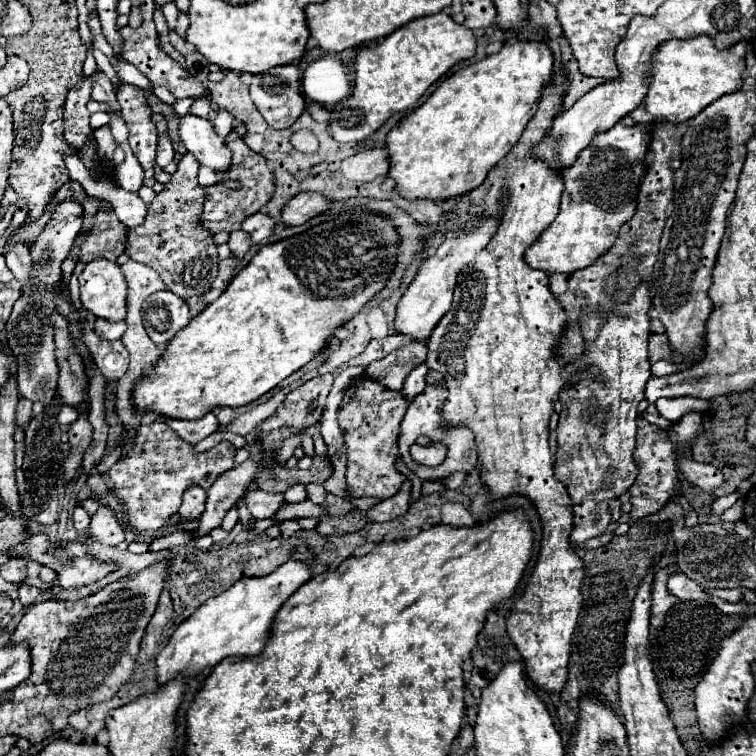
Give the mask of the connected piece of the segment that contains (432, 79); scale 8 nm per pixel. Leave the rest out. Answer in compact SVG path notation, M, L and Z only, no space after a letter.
M446 13L426 15L414 19L388 35L374 49L362 49L356 57L356 79L352 95L346 103L332 107L330 131L340 143L364 141L372 135L392 113L412 107L426 89L448 73L456 63L466 61L476 51L474 33L452 21Z

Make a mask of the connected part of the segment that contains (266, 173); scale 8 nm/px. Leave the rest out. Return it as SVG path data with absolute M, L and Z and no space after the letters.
M232 131L226 137L226 143L232 151L232 169L230 173L218 173L222 179L230 179L230 181L240 181L242 189L228 189L224 185L210 185L206 191L206 201L204 201L204 213L202 213L202 227L206 227L212 233L218 231L238 231L242 221L254 213L258 213L270 199L274 193L274 175L268 169L268 163L262 155L254 153L248 145L244 145L242 137Z

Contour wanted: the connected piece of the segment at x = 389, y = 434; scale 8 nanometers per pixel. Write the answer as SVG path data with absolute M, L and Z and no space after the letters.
M360 377L358 383L354 383L346 395L344 401L338 409L338 423L344 431L344 441L348 447L348 469L346 469L346 479L348 479L348 491L354 497L378 497L378 499L388 499L398 493L398 489L404 483L404 475L398 473L396 459L398 459L398 427L402 421L402 415L406 413L408 401L400 395L400 391L386 389L382 383Z

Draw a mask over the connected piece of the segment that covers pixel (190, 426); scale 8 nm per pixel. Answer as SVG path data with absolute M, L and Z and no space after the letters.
M206 413L202 419L194 419L194 421L180 421L180 419L166 419L166 417L160 417L160 421L168 423L184 441L188 441L192 445L196 445L200 439L204 439L220 429L214 413Z

